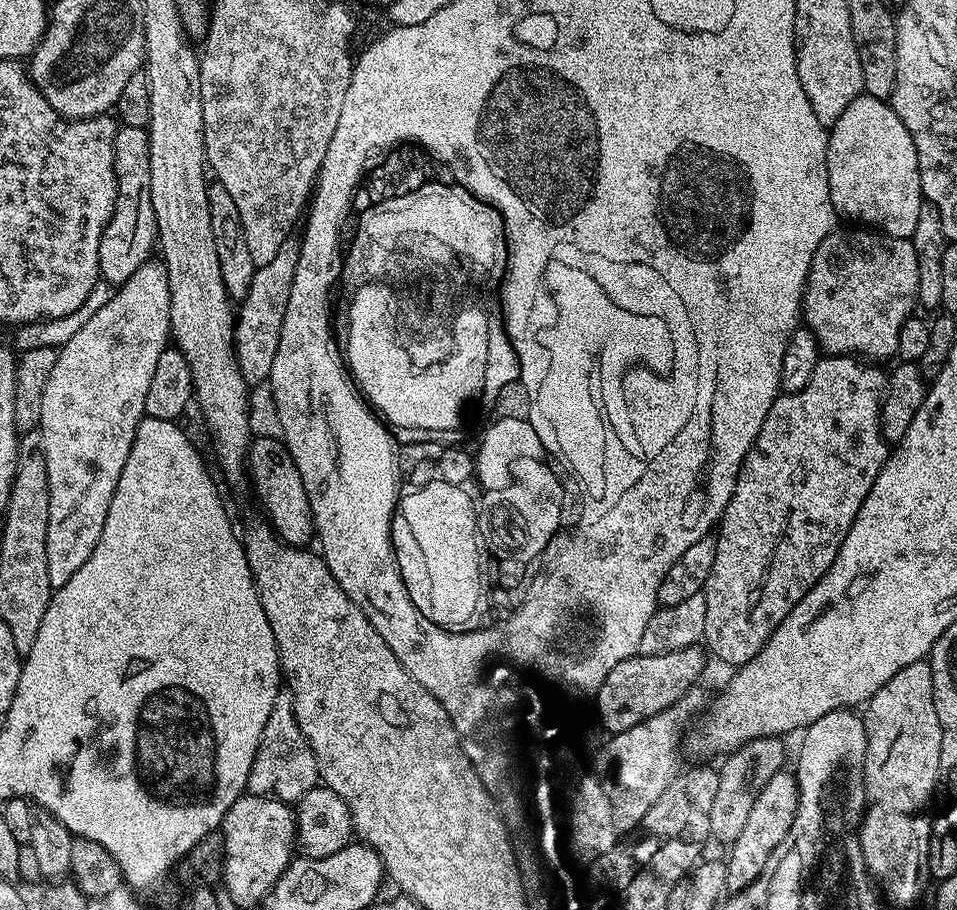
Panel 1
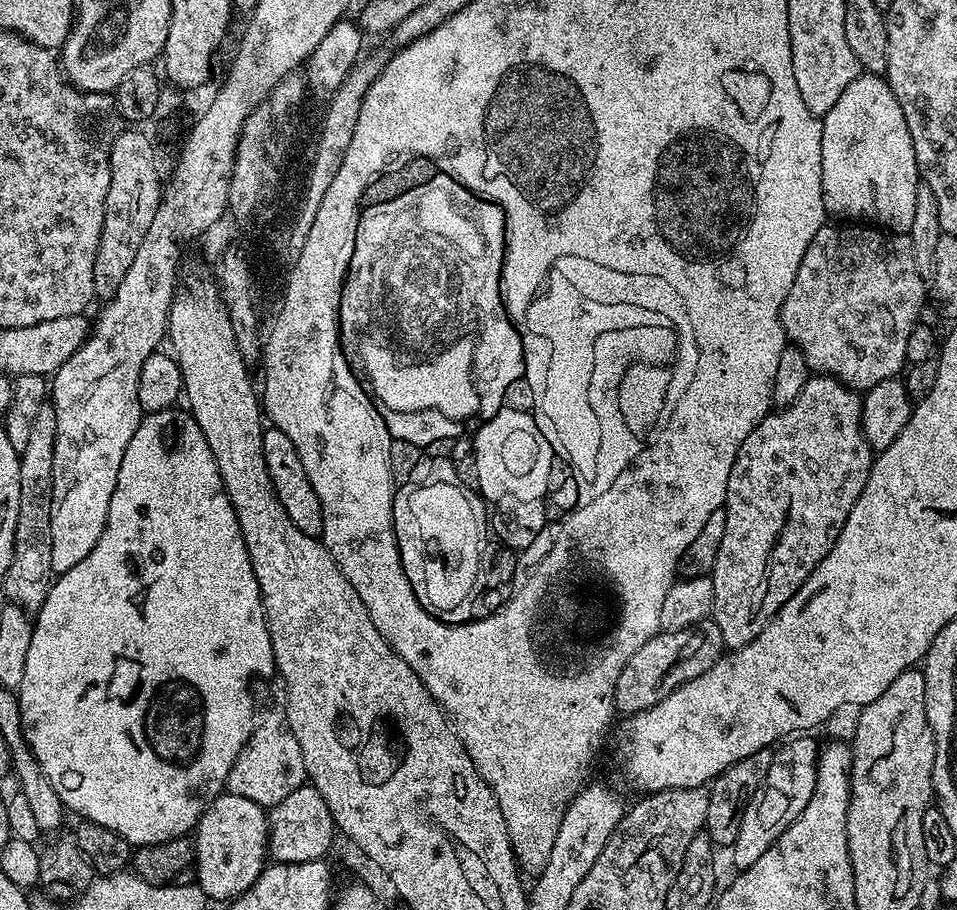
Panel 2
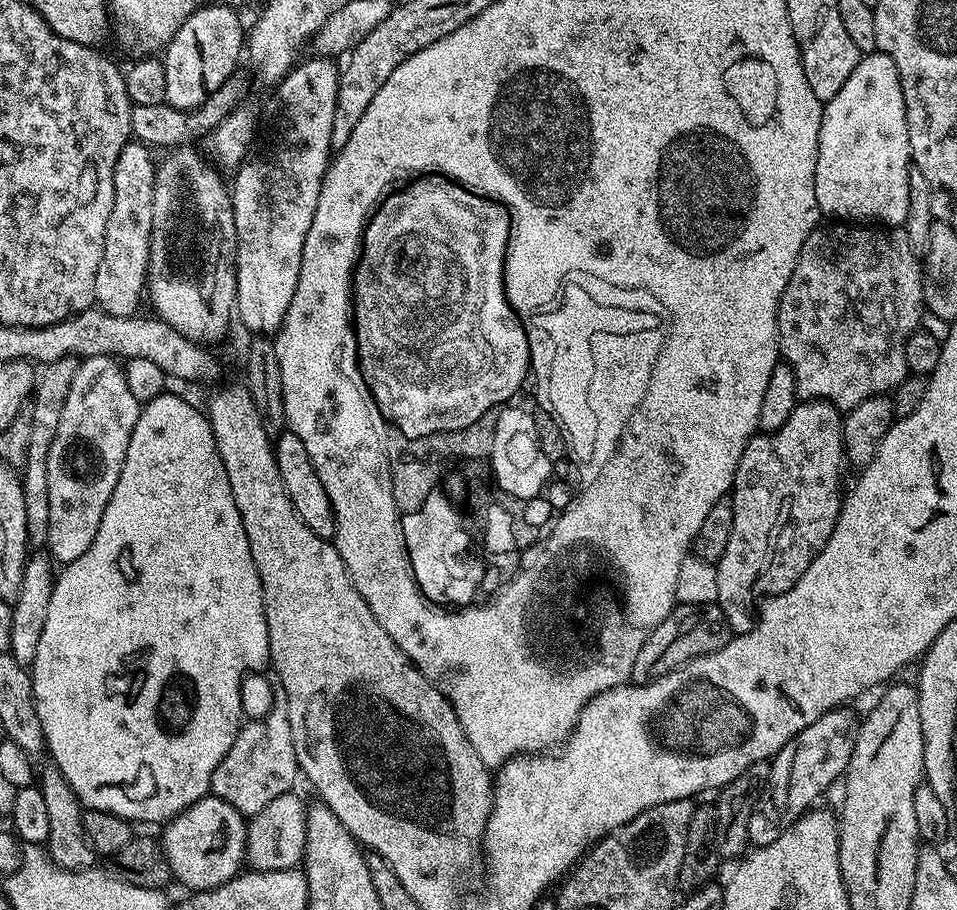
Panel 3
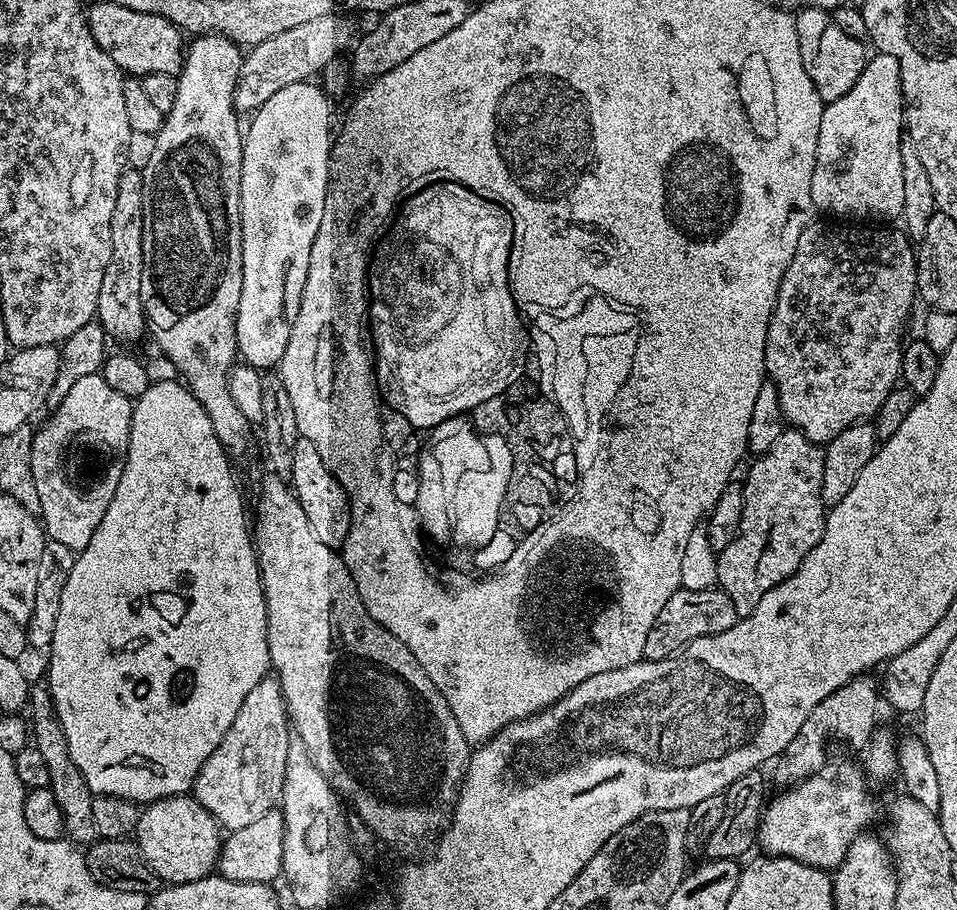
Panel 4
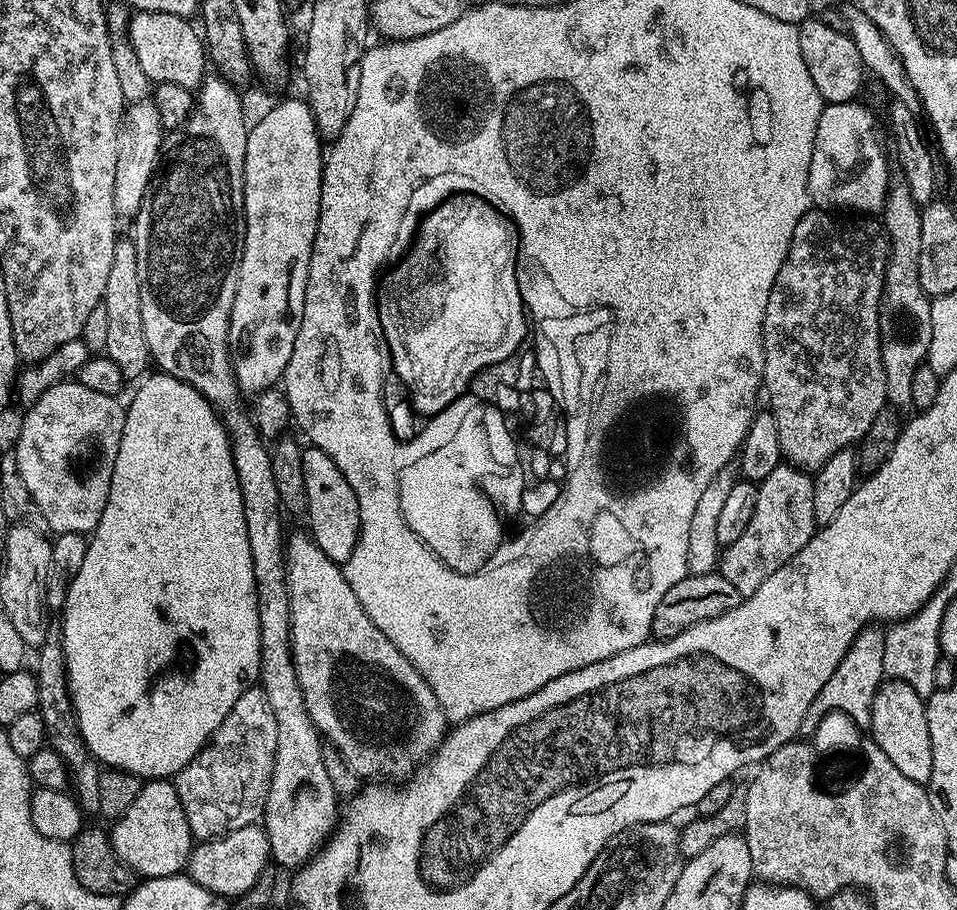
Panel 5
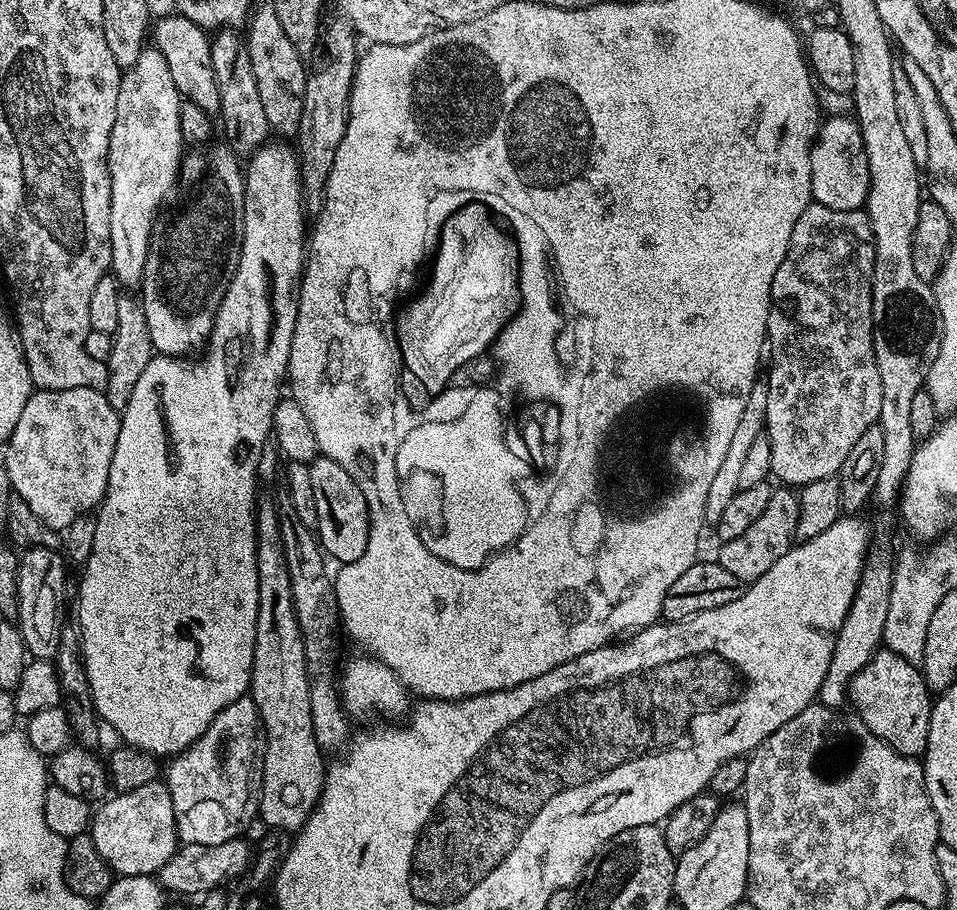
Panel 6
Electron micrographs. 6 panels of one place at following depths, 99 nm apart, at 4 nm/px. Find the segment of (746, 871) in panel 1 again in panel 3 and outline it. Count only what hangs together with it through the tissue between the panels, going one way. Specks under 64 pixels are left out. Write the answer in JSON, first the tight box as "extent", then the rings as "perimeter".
{"extent":[748,710,858,849],"perimeter":[[[848,710],[824,712],[818,722],[810,722],[806,730],[790,738],[790,742],[772,757],[768,783],[756,801],[756,809],[750,814],[748,842],[753,849],[770,846],[774,838],[809,811],[815,805],[812,803],[847,772],[850,754],[856,745],[858,724],[855,719],[852,721],[850,713],[844,711]]]}

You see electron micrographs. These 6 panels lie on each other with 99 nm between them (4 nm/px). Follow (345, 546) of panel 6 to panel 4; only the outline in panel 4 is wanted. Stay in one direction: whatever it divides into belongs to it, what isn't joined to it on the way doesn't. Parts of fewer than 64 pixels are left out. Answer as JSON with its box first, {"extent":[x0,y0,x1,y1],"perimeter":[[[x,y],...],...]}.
{"extent":[290,436,350,550],"perimeter":[[[299,436],[294,447],[294,462],[291,463],[292,476],[290,487],[295,492],[298,502],[302,502],[302,510],[314,530],[314,535],[325,546],[340,550],[348,543],[350,534],[350,502],[346,498],[346,488],[340,485],[340,480],[330,474],[330,466],[322,462],[318,450],[310,438]]]}

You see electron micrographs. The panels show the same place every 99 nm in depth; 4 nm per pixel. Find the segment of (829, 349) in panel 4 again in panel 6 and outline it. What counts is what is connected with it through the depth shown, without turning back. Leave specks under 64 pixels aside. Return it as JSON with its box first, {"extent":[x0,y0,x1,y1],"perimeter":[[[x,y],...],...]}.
{"extent":[766,203,882,486],"perimeter":[[[810,203],[802,214],[798,214],[798,222],[794,222],[794,234],[790,234],[790,246],[786,250],[786,258],[782,258],[782,266],[778,266],[778,274],[774,274],[772,283],[772,301],[768,307],[768,335],[766,348],[772,351],[772,365],[768,368],[766,383],[766,435],[770,442],[770,462],[772,476],[780,479],[784,486],[803,486],[810,482],[818,482],[818,478],[835,477],[839,473],[842,462],[846,462],[846,454],[854,450],[854,442],[862,438],[865,430],[870,430],[880,418],[882,410],[882,378],[878,374],[878,362],[874,358],[874,342],[872,341],[872,275],[874,274],[874,234],[870,226],[867,211],[830,210],[830,206]]]}

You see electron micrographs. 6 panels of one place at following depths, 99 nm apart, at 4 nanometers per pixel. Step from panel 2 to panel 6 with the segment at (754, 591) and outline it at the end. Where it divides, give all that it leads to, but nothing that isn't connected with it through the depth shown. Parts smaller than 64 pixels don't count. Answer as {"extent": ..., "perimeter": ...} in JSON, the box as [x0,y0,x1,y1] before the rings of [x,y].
{"extent":[718,487,799,582],"perimeter":[[[777,487],[766,511],[743,534],[738,534],[738,538],[730,538],[719,545],[718,563],[742,582],[762,578],[762,574],[766,574],[766,570],[770,570],[770,566],[774,566],[774,562],[794,546],[799,513],[799,495],[791,487]]]}

